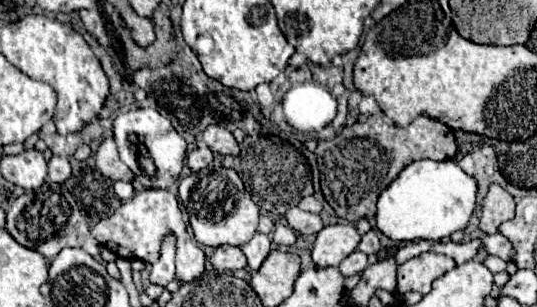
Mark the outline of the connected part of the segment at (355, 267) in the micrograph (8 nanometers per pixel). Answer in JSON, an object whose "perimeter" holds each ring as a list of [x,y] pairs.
{"perimeter":[[[354,250],[350,256],[346,256],[346,258],[340,262],[340,272],[342,272],[344,278],[348,278],[348,276],[354,276],[354,274],[362,272],[366,266],[368,266],[366,254],[360,252],[360,250]]]}

